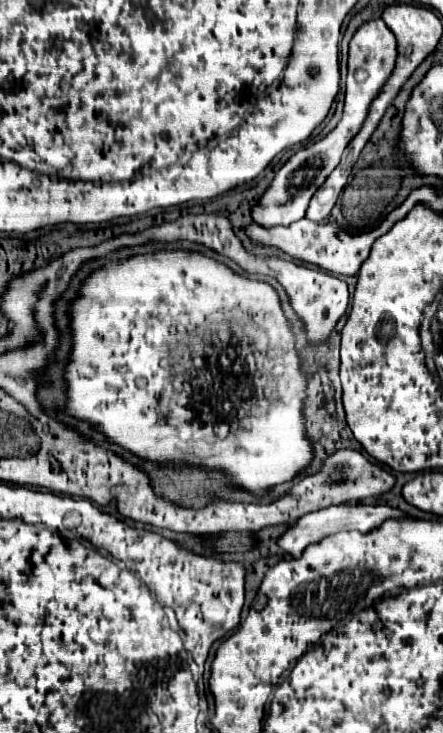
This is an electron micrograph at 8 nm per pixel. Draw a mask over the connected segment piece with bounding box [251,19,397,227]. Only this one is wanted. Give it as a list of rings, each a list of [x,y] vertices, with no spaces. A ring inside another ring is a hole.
[[[373,19],[369,23],[363,23],[349,43],[347,93],[345,93],[345,109],[343,109],[341,121],[329,135],[325,135],[321,141],[297,151],[279,169],[273,183],[269,185],[265,195],[259,199],[259,205],[251,209],[253,221],[257,225],[263,225],[263,227],[291,225],[293,221],[299,221],[305,217],[305,211],[309,207],[313,193],[325,183],[329,173],[339,165],[345,147],[361,131],[373,99],[379,95],[381,87],[387,83],[387,79],[391,77],[391,73],[395,69],[395,61],[397,61],[397,39],[395,39],[393,31],[387,29],[383,19]]]

